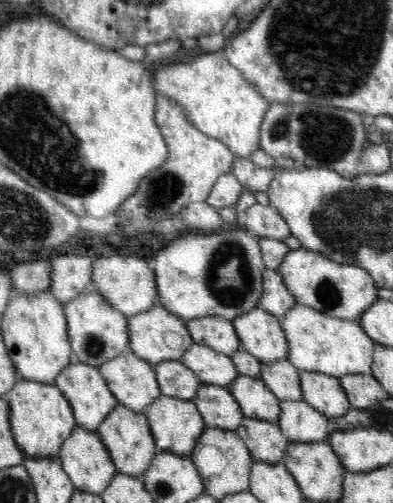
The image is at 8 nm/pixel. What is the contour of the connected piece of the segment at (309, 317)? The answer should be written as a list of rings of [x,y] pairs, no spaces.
[[[296,304],[280,317],[287,344],[288,357],[299,371],[313,371],[332,375],[366,375],[371,373],[375,341],[362,329],[358,321],[338,319],[311,307]]]

